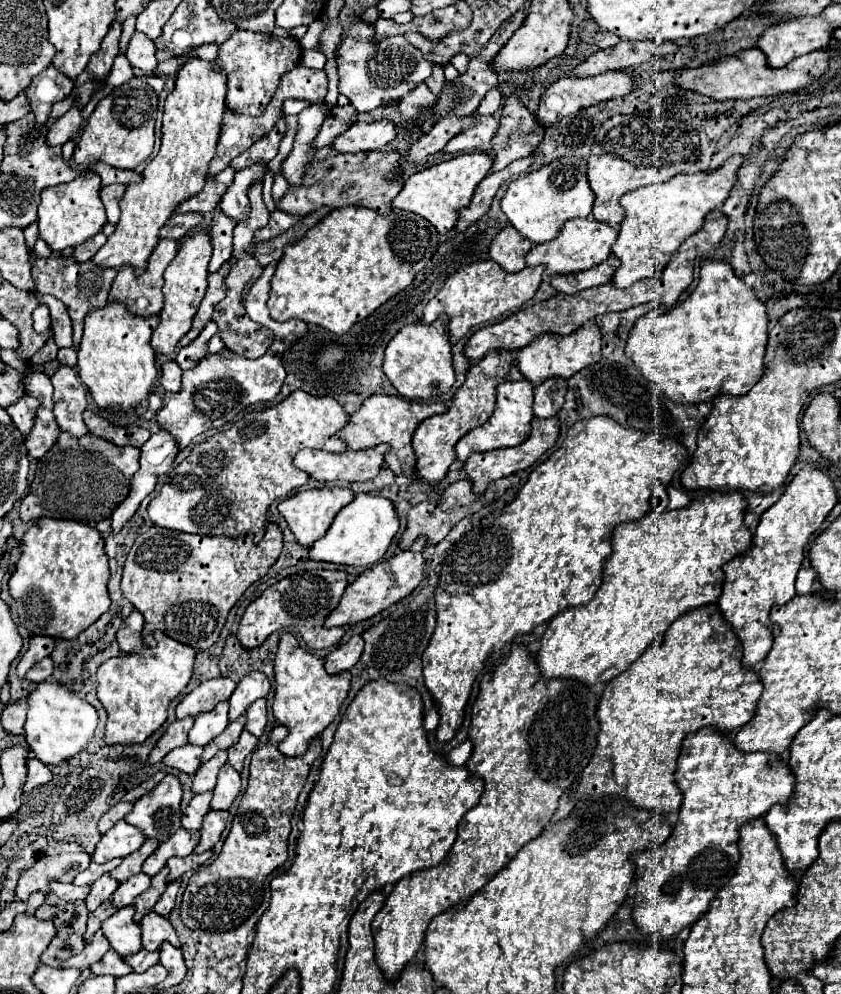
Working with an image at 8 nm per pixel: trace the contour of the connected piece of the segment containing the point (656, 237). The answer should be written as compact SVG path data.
M733 155L717 171L701 171L693 175L685 173L673 177L667 183L649 185L625 193L625 197L621 197L625 219L621 221L617 241L611 249L613 255L619 259L619 267L613 273L611 285L617 289L625 289L639 279L659 277L679 245L697 229L701 229L705 215L713 209L721 209L721 203L727 199L733 183L737 181L737 169L741 161L741 155Z

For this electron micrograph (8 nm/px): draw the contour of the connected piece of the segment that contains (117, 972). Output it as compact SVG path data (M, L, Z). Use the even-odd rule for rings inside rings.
M113 949L107 951L103 955L103 959L97 961L91 967L91 971L95 975L111 975L111 977L123 977L123 975L129 975L131 973L129 965L125 965L125 961L121 957L117 957L117 953L113 953Z

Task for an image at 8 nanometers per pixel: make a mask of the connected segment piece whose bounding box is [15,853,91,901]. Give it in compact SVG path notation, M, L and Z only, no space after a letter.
M65 853L55 857L41 857L31 869L23 871L15 889L15 895L21 901L27 901L31 893L43 891L47 893L47 885L51 881L73 883L77 871L85 871L91 863L91 855L87 853Z

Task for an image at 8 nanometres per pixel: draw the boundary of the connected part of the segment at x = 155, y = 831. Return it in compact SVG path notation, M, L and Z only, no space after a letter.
M167 775L149 795L135 803L125 821L137 827L145 839L163 843L181 827L181 795L179 779Z

